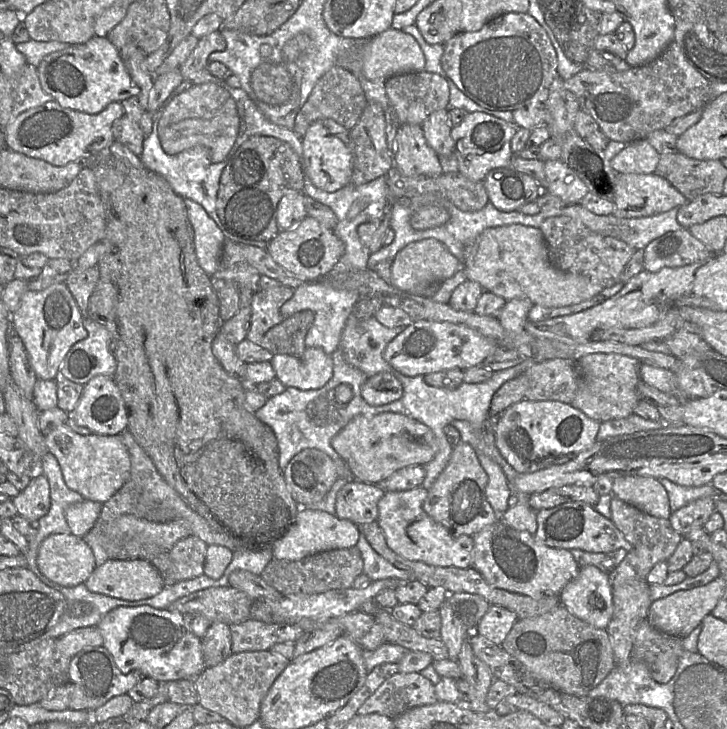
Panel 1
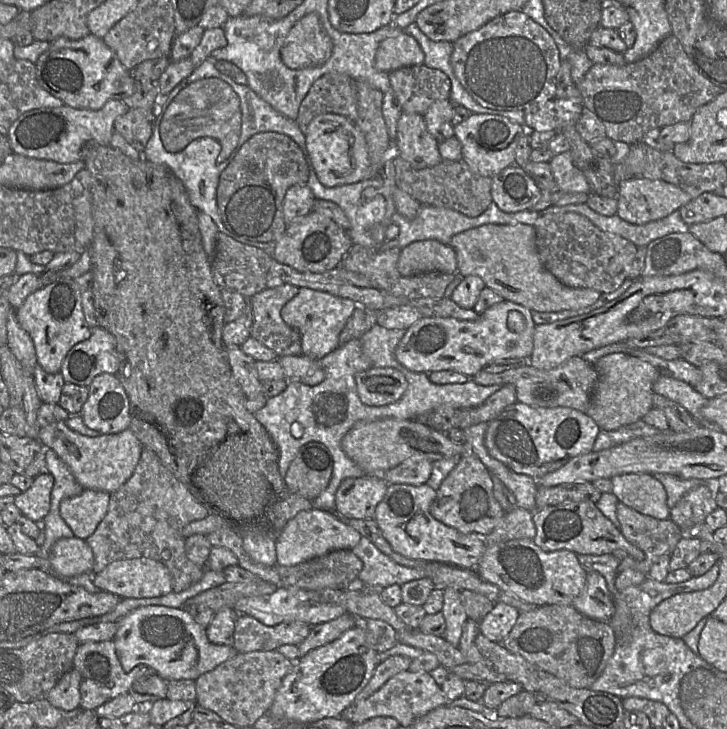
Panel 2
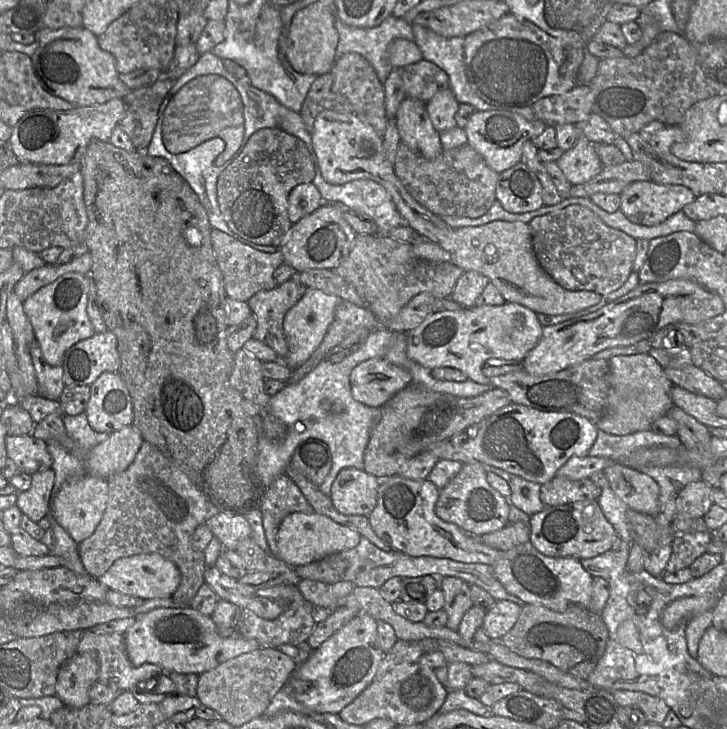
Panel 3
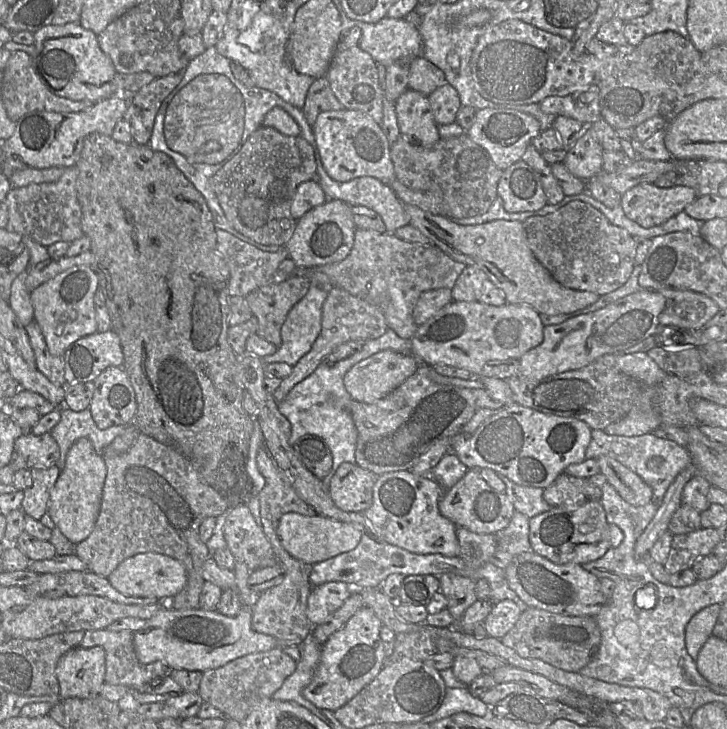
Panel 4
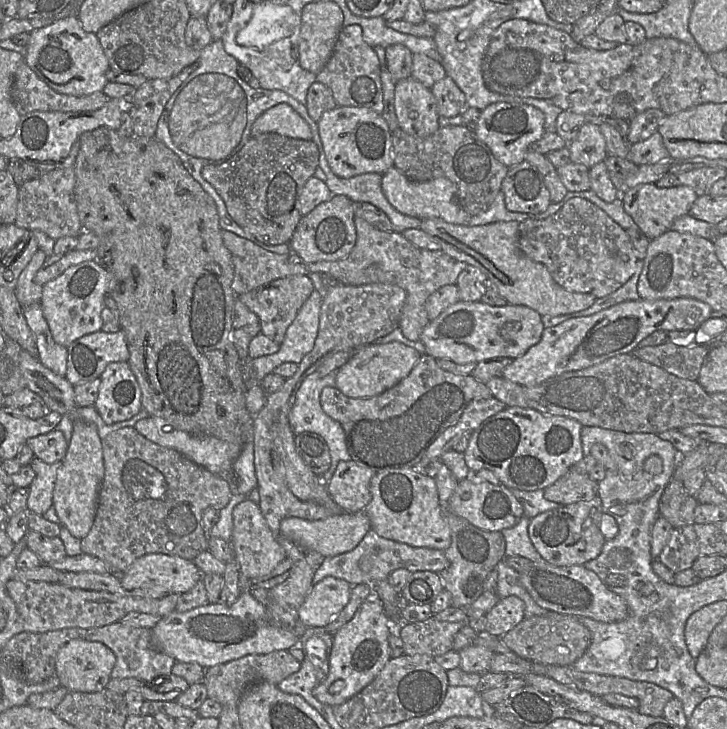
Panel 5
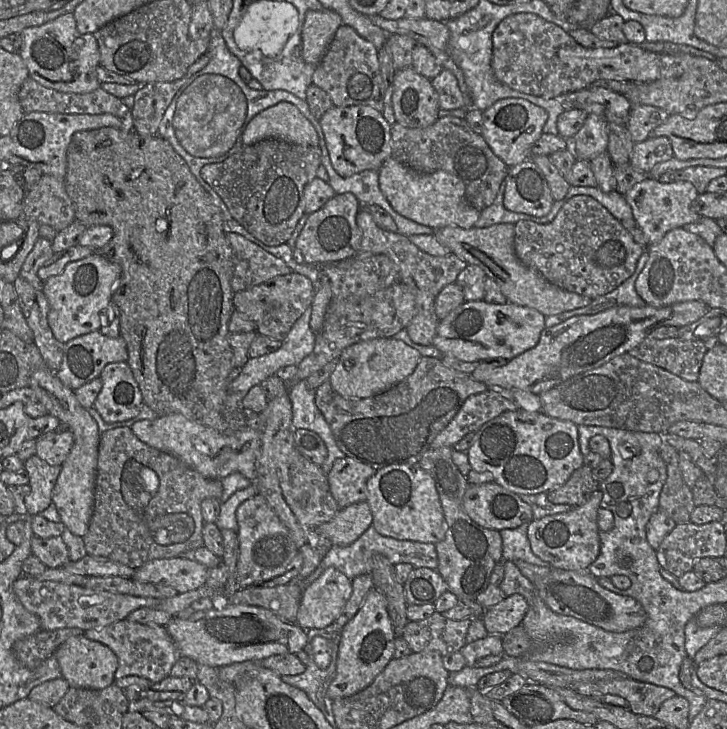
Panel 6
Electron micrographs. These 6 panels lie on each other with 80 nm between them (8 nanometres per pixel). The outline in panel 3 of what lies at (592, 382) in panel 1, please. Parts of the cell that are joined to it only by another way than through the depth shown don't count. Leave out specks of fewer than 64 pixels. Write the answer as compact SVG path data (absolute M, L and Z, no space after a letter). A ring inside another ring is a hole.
M648 353L616 355L609 363L609 393L602 417L595 423L601 431L612 435L627 435L650 430L654 421L668 415L672 408L671 388L664 368Z

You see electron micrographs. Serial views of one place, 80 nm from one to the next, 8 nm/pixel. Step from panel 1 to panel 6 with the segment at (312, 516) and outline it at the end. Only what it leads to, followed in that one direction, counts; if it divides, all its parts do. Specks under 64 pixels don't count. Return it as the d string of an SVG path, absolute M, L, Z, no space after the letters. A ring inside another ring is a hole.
M362 501L341 508L332 520L318 527L318 533L328 538L333 545L348 546L355 542L372 525L372 521L373 516L370 506L367 501Z

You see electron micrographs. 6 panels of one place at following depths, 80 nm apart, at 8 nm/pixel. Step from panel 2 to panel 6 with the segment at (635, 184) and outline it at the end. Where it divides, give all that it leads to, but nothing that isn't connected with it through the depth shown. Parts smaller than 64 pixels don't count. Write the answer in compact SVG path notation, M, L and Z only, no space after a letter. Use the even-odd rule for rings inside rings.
M646 177L631 188L624 198L632 209L634 219L644 232L648 245L652 245L661 241L668 232L683 228L700 218L695 210L695 202L699 195L690 182L661 183L657 179Z

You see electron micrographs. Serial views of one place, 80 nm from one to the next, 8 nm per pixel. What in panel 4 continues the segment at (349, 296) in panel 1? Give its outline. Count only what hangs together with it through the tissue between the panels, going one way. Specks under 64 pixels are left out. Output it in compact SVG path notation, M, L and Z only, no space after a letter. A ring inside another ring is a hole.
M311 284L307 294L289 311L282 325L281 346L274 354L261 358L264 364L286 363L295 366L310 351L321 332L322 307L327 294L328 292Z

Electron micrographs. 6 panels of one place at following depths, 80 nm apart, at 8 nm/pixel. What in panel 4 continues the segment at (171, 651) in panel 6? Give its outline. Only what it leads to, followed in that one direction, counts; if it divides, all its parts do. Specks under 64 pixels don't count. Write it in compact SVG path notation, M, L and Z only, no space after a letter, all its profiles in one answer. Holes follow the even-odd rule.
M108 629L88 630L84 633L80 642L80 647L91 648L100 646L105 651L105 683L113 685L124 685L130 690L142 689L144 686L150 686L152 682L160 680L169 673L169 668L160 661L148 664L141 663L135 653L133 644L133 633L130 630L110 631Z

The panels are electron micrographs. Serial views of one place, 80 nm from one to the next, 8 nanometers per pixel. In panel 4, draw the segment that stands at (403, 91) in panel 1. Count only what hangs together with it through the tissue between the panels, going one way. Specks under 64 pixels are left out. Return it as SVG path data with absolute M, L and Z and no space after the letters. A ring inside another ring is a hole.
M417 56L410 62L408 88L429 96L440 86L447 83L444 72L435 64Z

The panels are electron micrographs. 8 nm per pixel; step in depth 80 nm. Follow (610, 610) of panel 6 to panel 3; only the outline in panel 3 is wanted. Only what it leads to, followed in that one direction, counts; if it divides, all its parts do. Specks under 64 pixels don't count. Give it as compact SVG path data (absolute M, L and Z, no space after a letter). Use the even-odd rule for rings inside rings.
M528 541L503 551L492 568L504 588L523 603L542 605L558 612L564 612L570 607L589 607L593 576L577 558L546 556Z

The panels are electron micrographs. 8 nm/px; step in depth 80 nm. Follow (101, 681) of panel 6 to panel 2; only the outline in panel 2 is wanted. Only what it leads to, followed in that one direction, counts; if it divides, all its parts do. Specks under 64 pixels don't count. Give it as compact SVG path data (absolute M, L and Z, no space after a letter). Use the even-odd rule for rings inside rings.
M74 668L66 672L48 693L46 699L56 708L73 711L80 708L80 685L83 678Z

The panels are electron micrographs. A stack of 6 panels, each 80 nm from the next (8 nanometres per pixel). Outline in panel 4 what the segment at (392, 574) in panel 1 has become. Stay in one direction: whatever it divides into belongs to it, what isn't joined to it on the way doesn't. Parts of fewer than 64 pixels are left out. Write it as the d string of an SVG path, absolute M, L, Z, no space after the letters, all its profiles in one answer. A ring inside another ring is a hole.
M363 534L359 544L351 551L341 553L335 557L319 562L312 566L310 582L313 587L326 582L340 581L353 589L380 589L382 583L390 574L440 576L444 573L454 573L471 578L475 581L486 579L491 588L491 601L509 599L518 605L520 611L529 606L509 587L504 569L487 562L479 568L472 568L460 557L449 557L442 554L416 554L403 548L379 541L374 536Z

